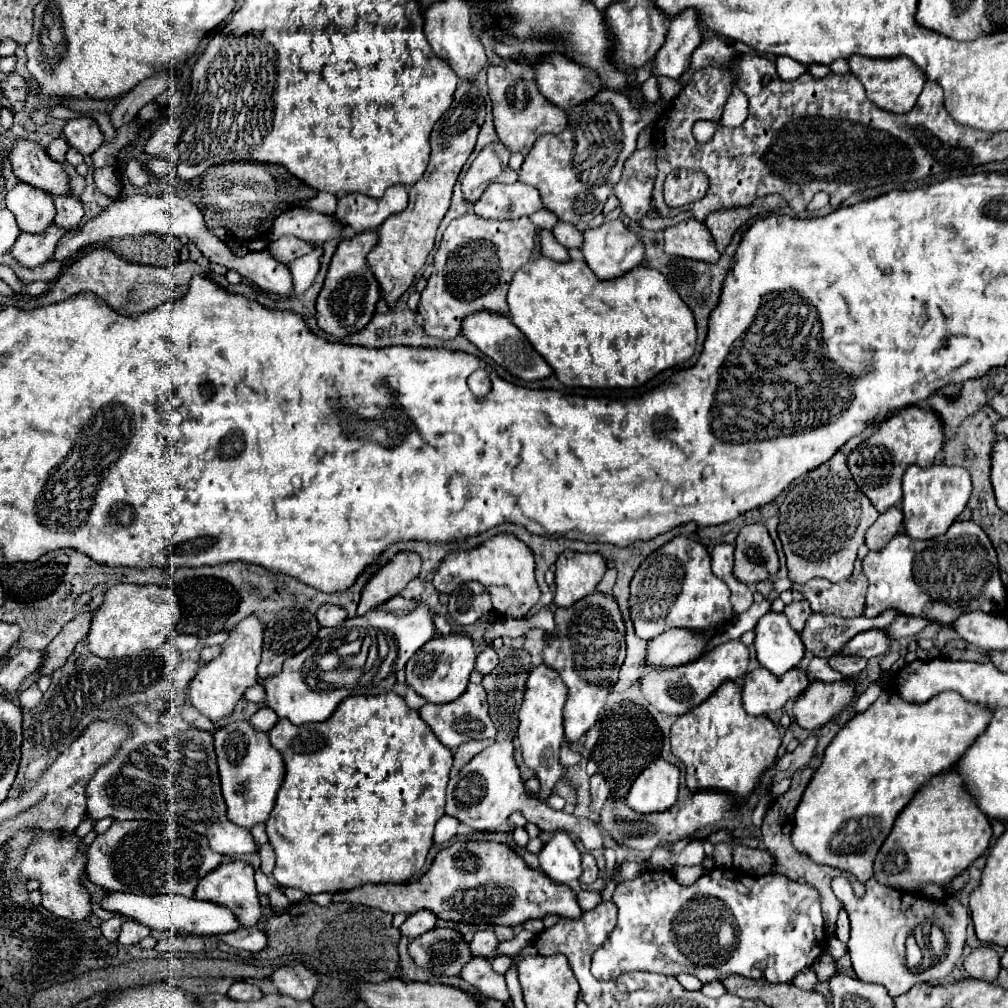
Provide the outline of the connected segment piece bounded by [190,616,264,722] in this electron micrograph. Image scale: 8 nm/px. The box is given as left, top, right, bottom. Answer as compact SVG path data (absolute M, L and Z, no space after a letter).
M252 616L242 620L234 630L230 630L230 638L222 644L224 650L218 658L208 662L190 682L190 706L206 716L210 722L218 722L226 718L234 706L242 700L244 690L258 682L256 666L260 662L262 650L262 624Z

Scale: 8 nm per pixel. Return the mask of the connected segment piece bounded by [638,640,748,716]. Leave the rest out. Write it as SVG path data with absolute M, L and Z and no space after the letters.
M726 642L726 644L718 644L714 650L702 654L700 658L696 658L694 662L676 666L676 668L644 668L642 676L640 676L640 692L644 694L644 698L658 710L664 714L672 714L672 716L682 716L688 710L696 708L698 704L702 704L722 682L726 680L736 680L742 678L748 670L748 648L740 642Z

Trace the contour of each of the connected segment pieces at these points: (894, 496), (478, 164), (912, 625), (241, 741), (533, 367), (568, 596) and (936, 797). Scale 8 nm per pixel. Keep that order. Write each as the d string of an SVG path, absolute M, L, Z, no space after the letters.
M908 406L882 422L876 434L864 440L848 456L848 468L858 488L868 496L878 512L886 512L902 500L902 476L910 464L932 466L944 446L944 430L936 412Z
M498 140L478 152L462 180L462 192L468 202L476 202L484 188L492 182L516 182L516 172L512 176L512 170L506 168L510 154L512 152L508 152L508 148L504 148Z
M898 616L888 630L892 632L894 638L904 638L904 636L916 636L920 630L924 630L924 626L928 624L936 624L934 620L924 620L922 616Z
M238 720L216 730L214 750L218 756L216 762L220 768L220 782L228 806L228 818L242 828L266 822L284 780L284 760L280 758L280 752L272 748L268 732L256 730L248 720Z
M474 312L464 318L462 334L486 356L490 356L496 364L506 368L512 376L522 380L540 380L552 374L552 368L544 362L544 358L532 348L526 336L512 324L512 320L504 314L496 312Z
M566 550L558 556L556 564L556 606L572 606L588 596L600 584L606 572L606 560L602 554L580 554Z
M946 770L942 774L932 776L908 802L908 806L898 814L892 832L884 840L880 852L874 860L874 878L876 880L896 880L896 890L918 890L928 884L950 884L952 878L956 878L962 870L966 870L978 856L986 852L990 846L992 828L990 818L982 814L976 808L976 802L970 798L970 794L964 792L962 778L954 774L952 770Z

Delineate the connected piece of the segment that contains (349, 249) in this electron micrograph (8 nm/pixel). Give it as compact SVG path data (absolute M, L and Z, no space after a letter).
M364 232L364 236L354 236L338 244L324 280L324 288L320 290L316 304L318 326L324 328L326 332L334 336L346 336L356 330L362 330L370 322L374 306L382 296L380 284L376 282L366 262L366 256L376 246L376 242L378 242L378 232Z

